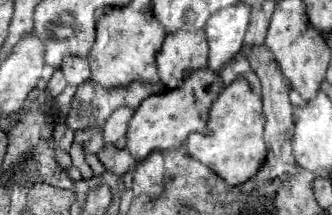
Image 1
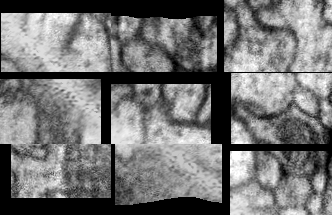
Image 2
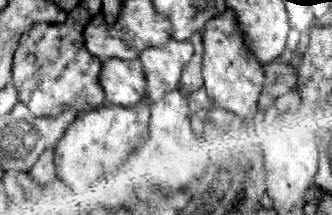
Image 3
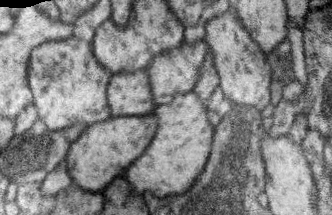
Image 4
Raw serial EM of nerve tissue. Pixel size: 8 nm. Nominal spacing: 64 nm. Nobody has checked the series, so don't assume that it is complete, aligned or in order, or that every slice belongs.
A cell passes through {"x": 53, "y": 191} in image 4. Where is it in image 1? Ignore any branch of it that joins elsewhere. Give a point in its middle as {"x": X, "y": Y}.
{"x": 116, "y": 130}

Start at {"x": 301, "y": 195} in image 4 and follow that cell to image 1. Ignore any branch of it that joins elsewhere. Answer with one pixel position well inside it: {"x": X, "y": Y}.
{"x": 321, "y": 139}

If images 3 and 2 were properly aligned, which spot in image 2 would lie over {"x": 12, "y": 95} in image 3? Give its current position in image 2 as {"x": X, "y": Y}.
{"x": 300, "y": 101}

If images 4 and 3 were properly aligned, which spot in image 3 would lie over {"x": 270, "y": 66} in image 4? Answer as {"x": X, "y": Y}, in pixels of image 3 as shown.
{"x": 262, "y": 80}

